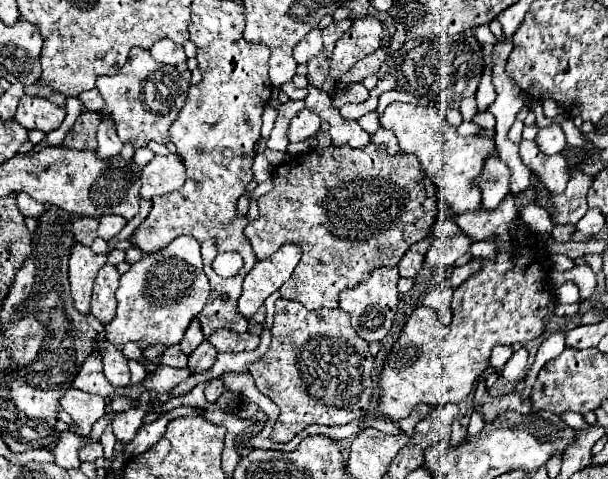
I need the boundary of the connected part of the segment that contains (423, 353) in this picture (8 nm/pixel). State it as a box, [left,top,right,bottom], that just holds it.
[378,194,554,420]

